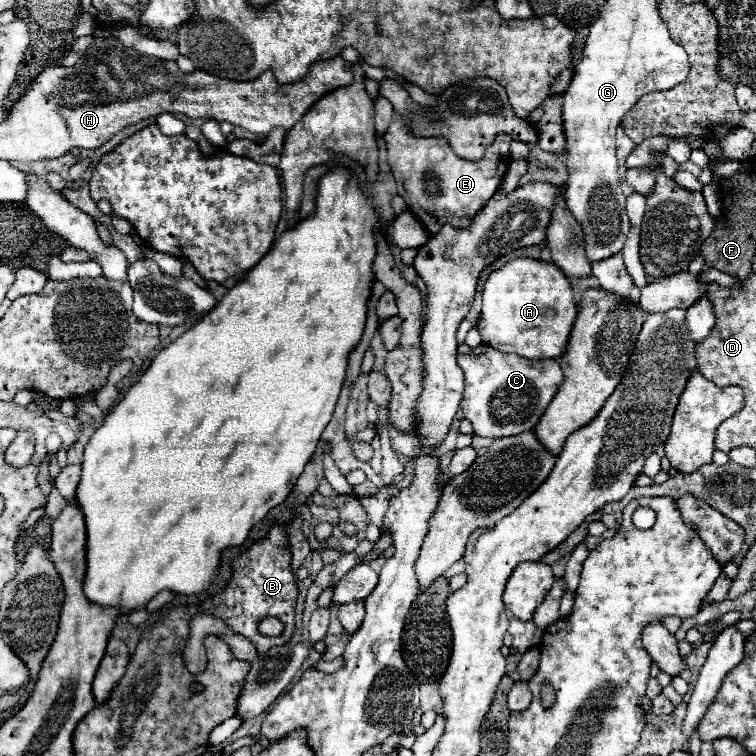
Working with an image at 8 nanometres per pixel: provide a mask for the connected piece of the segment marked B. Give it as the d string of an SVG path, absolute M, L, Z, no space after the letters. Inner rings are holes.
M274 524L260 542L254 542L244 554L232 560L232 578L222 590L218 590L216 596L208 600L208 608L218 618L222 618L234 632L244 634L256 646L258 654L264 654L272 646L286 644L292 638L296 630L296 620L294 620L296 598L298 598L298 586L292 572L288 532L286 532L286 526ZM266 616L278 618L286 630L280 636L260 634L258 624Z

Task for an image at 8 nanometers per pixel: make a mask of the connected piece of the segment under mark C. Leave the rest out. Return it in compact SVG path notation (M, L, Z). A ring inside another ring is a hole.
M460 344L458 366L464 372L462 414L472 422L476 436L490 438L516 436L532 430L564 380L556 360L528 360L516 354L504 354L486 344L476 348Z

